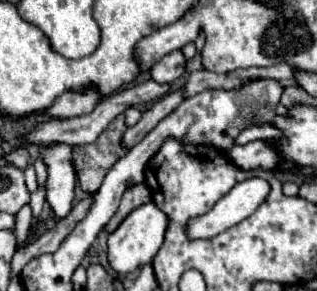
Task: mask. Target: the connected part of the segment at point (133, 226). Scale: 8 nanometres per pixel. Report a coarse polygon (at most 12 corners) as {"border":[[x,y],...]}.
{"border":[[153,202],[133,210],[109,234],[119,274],[153,262],[169,216]]}

